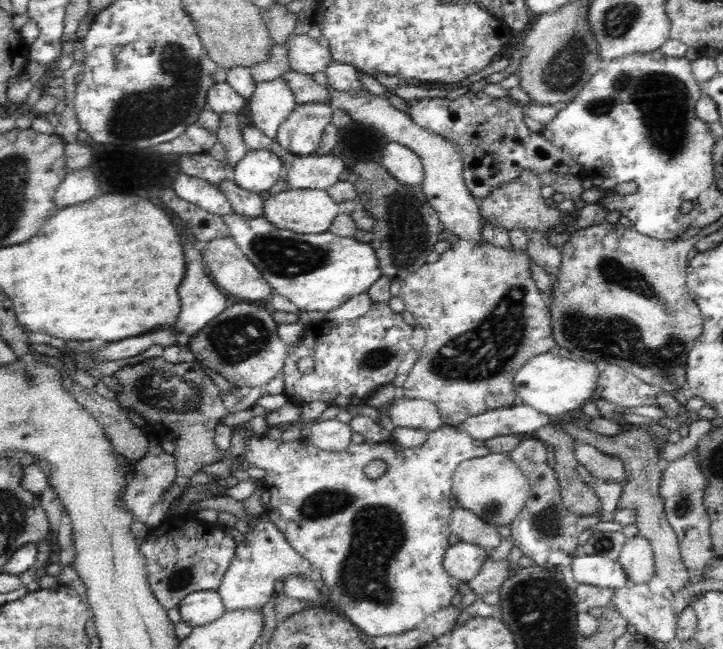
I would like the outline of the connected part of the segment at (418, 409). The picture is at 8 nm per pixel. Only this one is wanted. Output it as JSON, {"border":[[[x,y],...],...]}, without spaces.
{"border":[[[400,398],[392,401],[392,408],[388,410],[388,418],[395,426],[416,428],[426,432],[434,432],[444,426],[441,413],[428,400]]]}

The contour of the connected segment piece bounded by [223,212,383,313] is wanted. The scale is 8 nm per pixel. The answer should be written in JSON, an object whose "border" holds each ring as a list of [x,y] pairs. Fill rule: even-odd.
{"border":[[[230,213],[223,216],[231,236],[246,258],[259,267],[273,290],[288,298],[296,308],[306,312],[327,312],[336,310],[350,298],[366,293],[380,278],[382,271],[378,265],[376,250],[368,239],[360,241],[353,236],[337,235],[332,231],[321,231],[318,234],[300,234],[293,230],[281,229],[262,217],[248,217]]]}

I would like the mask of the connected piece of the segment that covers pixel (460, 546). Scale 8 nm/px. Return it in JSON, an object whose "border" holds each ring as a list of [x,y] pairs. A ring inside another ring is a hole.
{"border":[[[459,541],[445,550],[443,565],[445,571],[456,581],[468,582],[480,570],[487,556],[485,548]]]}

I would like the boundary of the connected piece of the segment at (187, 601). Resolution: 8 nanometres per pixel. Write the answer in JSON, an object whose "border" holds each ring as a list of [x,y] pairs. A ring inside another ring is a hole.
{"border":[[[199,590],[187,594],[179,605],[181,621],[196,627],[210,624],[225,614],[225,607],[217,590]]]}

